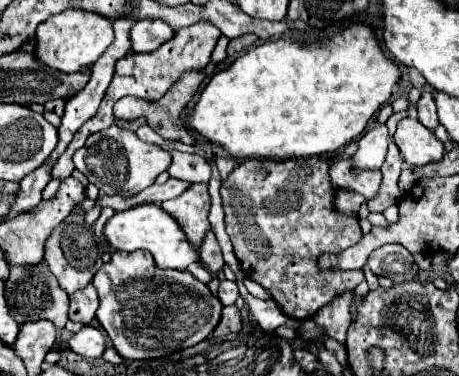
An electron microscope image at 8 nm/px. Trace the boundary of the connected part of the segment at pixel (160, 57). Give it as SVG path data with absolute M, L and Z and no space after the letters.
M202 22L202 24L194 24L194 26L188 26L188 28L180 28L178 32L174 32L174 36L164 42L156 52L150 52L150 54L130 54L130 56L124 56L122 60L118 60L116 68L114 68L114 80L110 82L110 88L106 90L106 96L98 108L98 114L88 120L76 134L74 134L74 140L70 142L68 150L58 158L58 162L54 164L52 168L52 178L60 178L64 180L66 176L72 174L74 170L74 162L72 162L72 156L78 148L82 148L82 144L86 142L86 138L94 132L100 132L100 130L106 130L110 128L116 118L112 114L112 106L124 98L124 96L138 96L138 98L144 98L148 102L156 102L160 100L172 84L176 84L180 80L180 76L184 72L196 72L196 70L202 70L206 68L206 64L210 62L210 54L216 46L220 38L220 30L208 22Z

